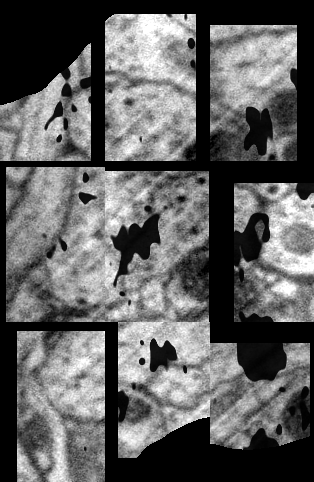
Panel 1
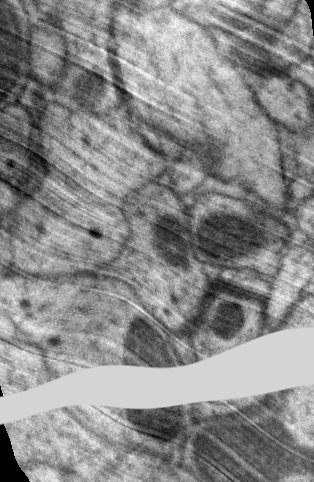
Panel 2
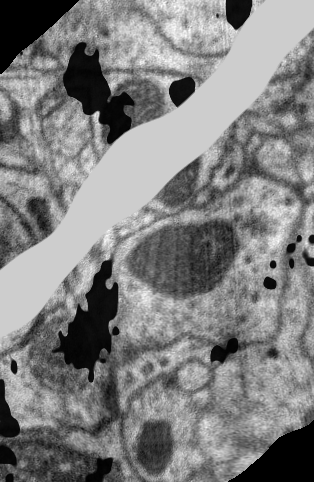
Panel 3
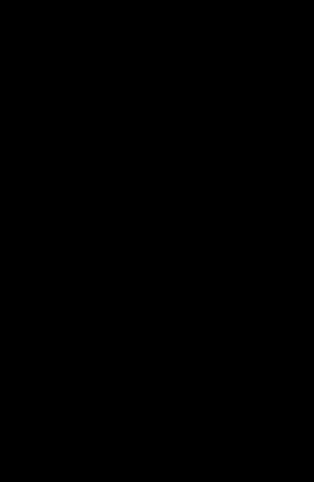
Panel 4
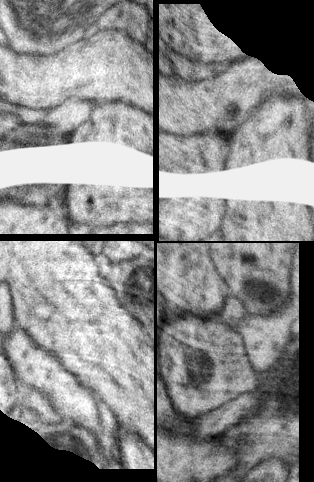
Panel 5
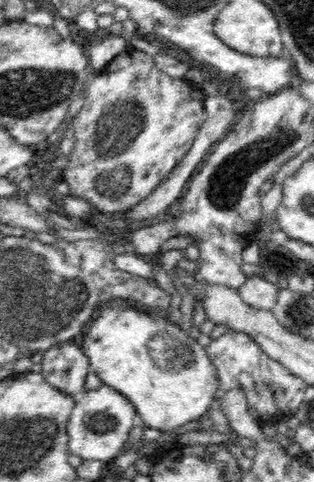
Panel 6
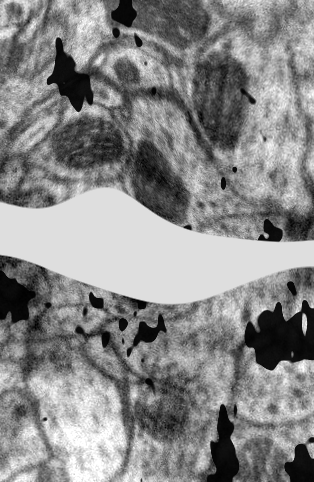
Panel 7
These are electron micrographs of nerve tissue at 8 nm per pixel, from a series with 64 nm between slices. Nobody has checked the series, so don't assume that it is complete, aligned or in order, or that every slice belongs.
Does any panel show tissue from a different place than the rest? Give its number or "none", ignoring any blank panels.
6

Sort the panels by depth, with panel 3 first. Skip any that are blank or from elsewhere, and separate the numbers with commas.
3, 7, 2, 1, 5

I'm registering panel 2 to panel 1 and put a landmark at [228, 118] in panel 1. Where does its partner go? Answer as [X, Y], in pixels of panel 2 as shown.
[130, 433]

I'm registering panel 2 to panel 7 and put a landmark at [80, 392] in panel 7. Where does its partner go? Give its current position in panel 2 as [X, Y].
[163, 71]

